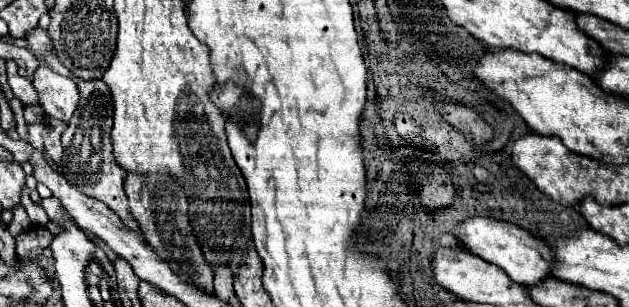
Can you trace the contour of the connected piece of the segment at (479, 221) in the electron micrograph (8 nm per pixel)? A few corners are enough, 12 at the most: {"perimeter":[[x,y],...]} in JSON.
{"perimeter":[[466,217],[454,235],[514,283],[550,277],[550,249],[514,223]]}

